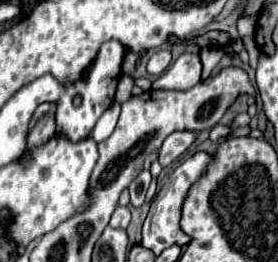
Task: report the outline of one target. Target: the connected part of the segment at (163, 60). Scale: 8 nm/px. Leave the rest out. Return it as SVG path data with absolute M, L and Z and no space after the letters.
M168 49L156 51L156 53L152 53L152 57L148 61L148 73L158 77L158 75L162 75L170 67L170 63L172 63L172 55L170 55Z

